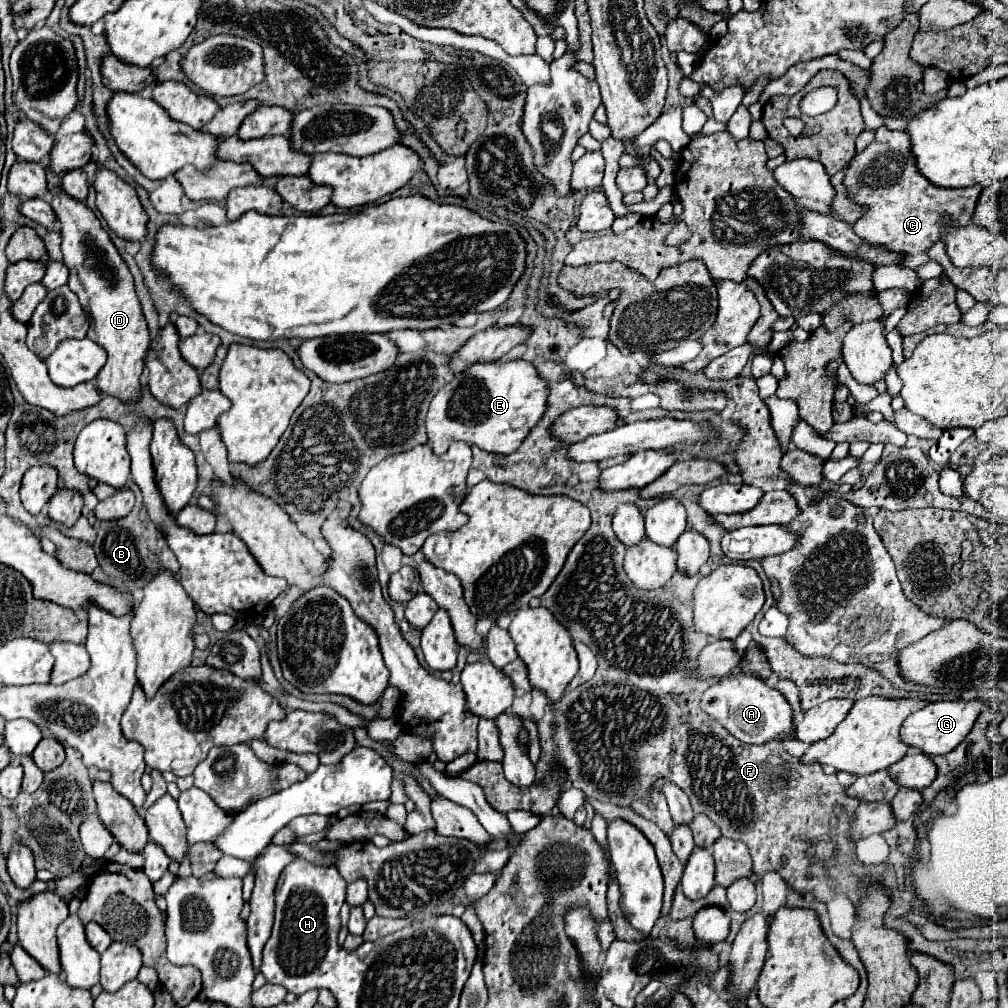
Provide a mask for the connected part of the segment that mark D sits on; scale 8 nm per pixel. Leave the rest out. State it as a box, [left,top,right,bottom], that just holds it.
[49,174,149,402]

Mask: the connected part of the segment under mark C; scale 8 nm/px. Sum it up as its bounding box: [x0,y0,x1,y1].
[845,128,981,256]

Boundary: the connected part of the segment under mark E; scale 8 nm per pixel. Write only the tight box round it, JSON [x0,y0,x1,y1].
[425,362,547,454]

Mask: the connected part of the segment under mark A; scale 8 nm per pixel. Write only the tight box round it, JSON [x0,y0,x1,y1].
[701,676,795,744]

